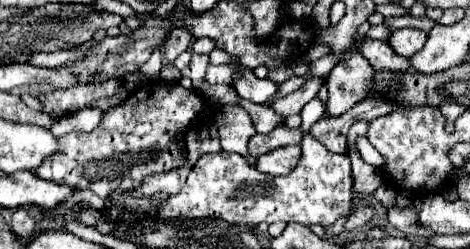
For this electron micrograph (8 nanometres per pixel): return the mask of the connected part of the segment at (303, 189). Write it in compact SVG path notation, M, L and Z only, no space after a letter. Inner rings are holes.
M315 96L301 110L301 160L299 166L289 176L269 176L261 174L257 168L251 168L241 154L219 152L201 156L189 172L189 178L179 194L173 194L169 202L157 204L149 198L129 198L125 194L113 194L111 198L119 200L119 206L105 210L109 222L123 222L131 226L135 220L151 230L153 218L161 218L165 222L185 218L205 218L217 216L229 224L247 224L257 226L261 222L299 222L299 224L319 224L323 228L331 226L339 216L345 216L353 210L353 176L351 176L351 160L347 154L329 152L323 144L311 136L311 126L325 116L325 104Z

